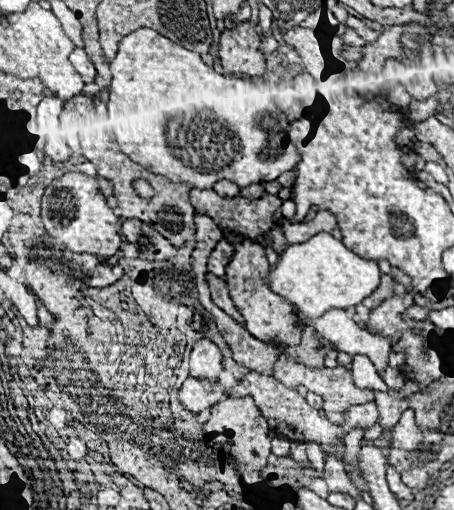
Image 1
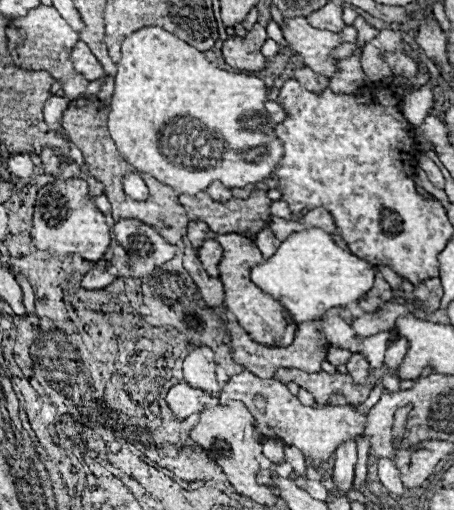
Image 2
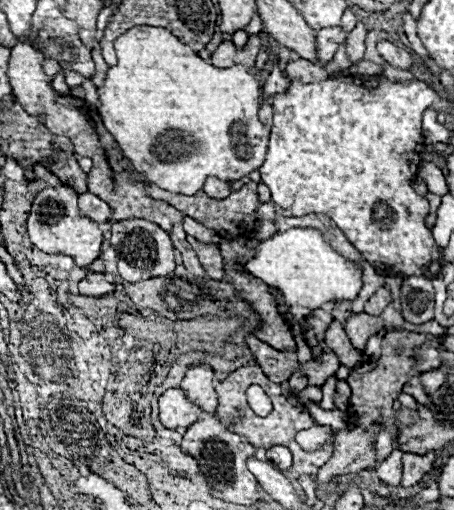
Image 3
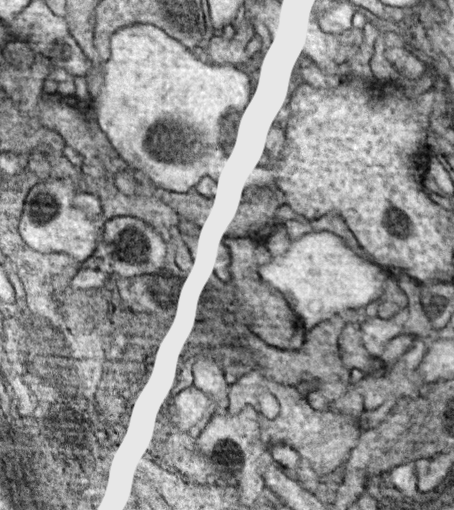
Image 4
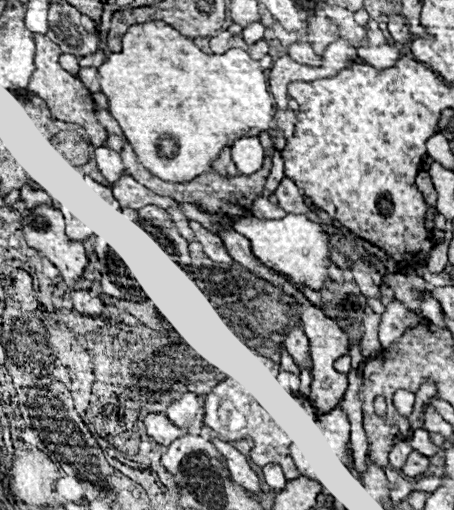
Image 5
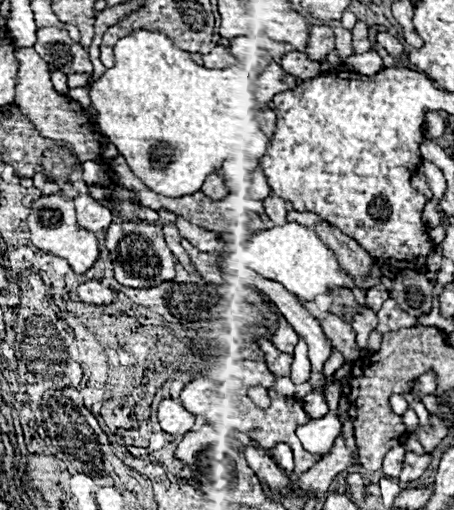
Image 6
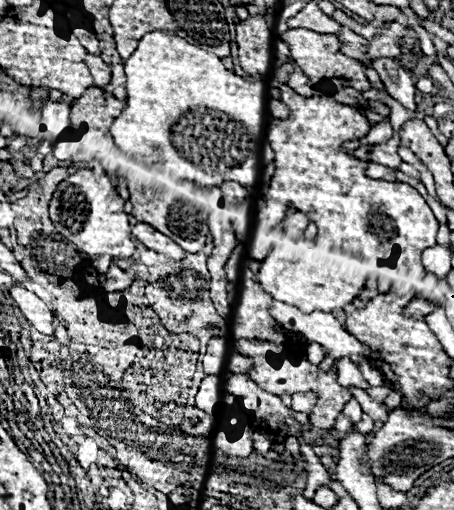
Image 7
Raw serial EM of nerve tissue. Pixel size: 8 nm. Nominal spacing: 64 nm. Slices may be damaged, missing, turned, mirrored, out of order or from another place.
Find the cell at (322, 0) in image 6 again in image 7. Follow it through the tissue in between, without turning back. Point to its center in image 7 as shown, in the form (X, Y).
(310, 17)

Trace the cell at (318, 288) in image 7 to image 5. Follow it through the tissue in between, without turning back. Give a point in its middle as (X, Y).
(294, 244)

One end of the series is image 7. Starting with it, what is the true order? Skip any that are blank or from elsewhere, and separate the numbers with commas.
7, 1, 2, 4, 3, 6, 5

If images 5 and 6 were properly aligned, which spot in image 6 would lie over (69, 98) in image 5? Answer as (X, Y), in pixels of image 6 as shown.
(56, 113)

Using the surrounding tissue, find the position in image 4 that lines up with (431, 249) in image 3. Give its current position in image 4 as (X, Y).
(444, 253)

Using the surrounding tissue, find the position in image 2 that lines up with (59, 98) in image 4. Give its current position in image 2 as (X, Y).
(68, 101)

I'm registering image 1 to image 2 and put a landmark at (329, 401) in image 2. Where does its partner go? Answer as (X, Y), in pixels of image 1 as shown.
(335, 400)

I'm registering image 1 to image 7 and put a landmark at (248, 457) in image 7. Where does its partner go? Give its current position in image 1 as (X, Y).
(267, 456)

